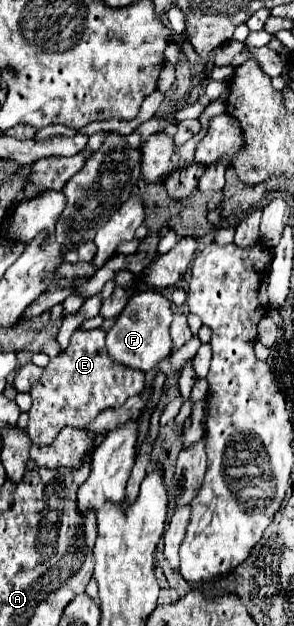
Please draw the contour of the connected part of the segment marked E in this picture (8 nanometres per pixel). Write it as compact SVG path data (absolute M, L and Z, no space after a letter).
M76 330L66 352L58 354L44 368L42 378L32 386L32 408L28 420L28 436L34 444L50 444L64 426L86 428L98 412L122 406L130 396L144 388L144 372L116 364L104 346L104 330Z

